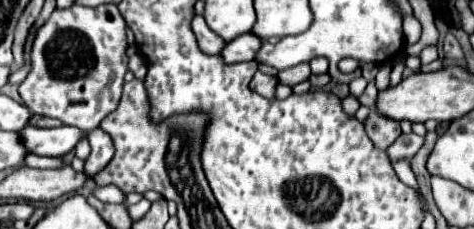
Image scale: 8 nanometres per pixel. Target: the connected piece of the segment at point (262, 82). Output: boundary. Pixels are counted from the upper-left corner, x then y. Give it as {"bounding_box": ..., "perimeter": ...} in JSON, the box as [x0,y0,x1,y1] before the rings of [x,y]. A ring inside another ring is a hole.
{"bounding_box":[250,71,278,99],"perimeter":[[[258,71],[250,83],[250,89],[266,99],[274,99],[276,97],[276,85],[278,85],[278,79],[268,79],[268,75]]]}

